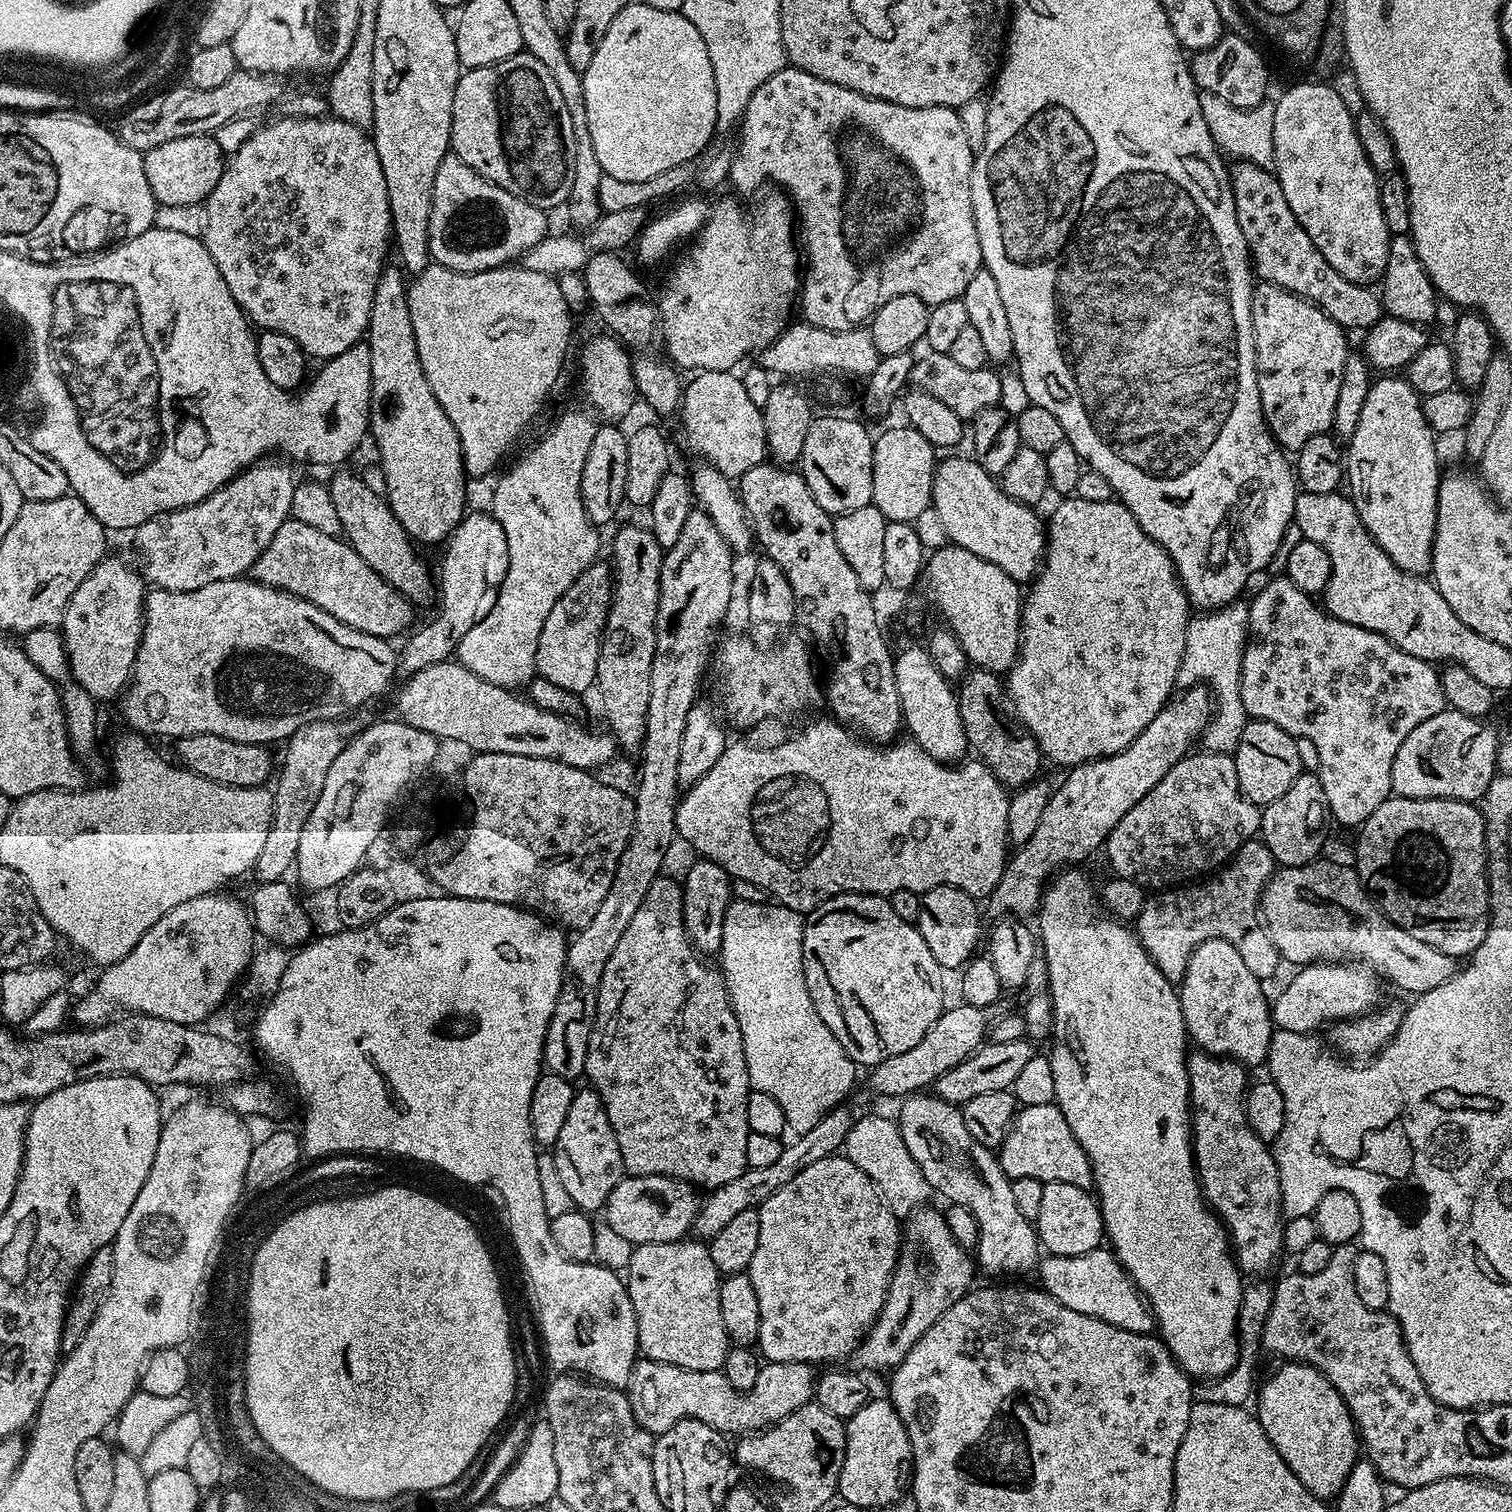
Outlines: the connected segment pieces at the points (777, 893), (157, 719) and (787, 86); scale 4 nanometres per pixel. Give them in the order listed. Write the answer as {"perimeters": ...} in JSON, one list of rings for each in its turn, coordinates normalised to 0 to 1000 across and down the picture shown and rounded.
{"perimeters":[[[[547,476],[540,476],[538,479],[533,479],[530,484],[525,485],[522,489],[511,492],[509,495],[502,495],[501,493],[494,492],[492,489],[488,490],[487,492],[482,491],[478,501],[472,504],[470,510],[464,512],[464,515],[462,515],[462,517],[453,523],[455,524],[453,526],[452,524],[449,527],[447,533],[447,550],[449,555],[452,555],[465,568],[472,569],[473,571],[480,575],[482,580],[505,587],[509,593],[530,604],[538,603],[544,597],[550,593],[556,593],[558,590],[589,591],[591,589],[604,589],[610,591],[618,586],[628,585],[636,588],[644,594],[655,593],[663,581],[664,573],[668,568],[666,550],[667,522],[661,519],[660,515],[657,515],[657,512],[647,501],[638,502],[632,507],[622,505],[603,489],[598,488],[587,493],[580,493],[576,491],[569,491],[559,479],[552,476]]],[[[166,382],[139,385],[139,388],[134,388],[125,392],[113,392],[101,388],[95,396],[95,419],[93,422],[91,433],[87,441],[87,449],[85,450],[85,454],[81,458],[82,474],[85,476],[84,481],[93,485],[100,485],[101,487],[118,488],[128,485],[144,485],[144,488],[152,488],[155,491],[180,493],[182,489],[190,490],[190,487],[200,483],[200,480],[205,478],[226,476],[243,467],[241,466],[245,465],[245,463],[250,462],[259,454],[259,446],[263,446],[263,444],[263,429],[259,429],[257,426],[259,425],[256,423],[243,421],[241,418],[224,411],[224,409],[216,406],[216,403],[194,393],[183,389],[177,389]]],[[[519,44],[517,46],[515,46],[515,49],[507,52],[507,54],[501,57],[501,60],[499,60],[489,80],[488,87],[489,86],[489,93],[484,101],[481,119],[490,127],[489,128],[490,130],[499,129],[505,122],[513,121],[516,124],[514,125],[518,126],[524,133],[524,137],[528,144],[528,156],[530,159],[530,167],[533,170],[533,179],[531,181],[530,190],[528,194],[528,204],[528,206],[529,204],[532,206],[531,211],[534,214],[552,220],[562,218],[576,212],[577,208],[583,202],[586,202],[589,197],[594,197],[597,194],[604,194],[615,202],[627,201],[629,198],[634,199],[637,196],[639,189],[642,189],[642,184],[647,181],[651,171],[647,160],[647,152],[643,136],[644,101],[639,91],[636,78],[633,72],[626,70],[614,71],[594,70],[591,67],[579,66],[567,62],[565,60],[560,60],[560,57],[554,57],[538,49],[533,49],[530,45]]]]}

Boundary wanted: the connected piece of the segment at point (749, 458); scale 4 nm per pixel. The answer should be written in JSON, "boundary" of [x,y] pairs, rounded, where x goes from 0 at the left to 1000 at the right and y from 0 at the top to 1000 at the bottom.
{"boundary":[[[461,245],[458,252],[451,257],[448,278],[452,282],[452,291],[463,301],[466,307],[471,308],[479,315],[489,316],[499,308],[506,306],[508,302],[505,273],[493,261],[489,249],[486,245]]]}

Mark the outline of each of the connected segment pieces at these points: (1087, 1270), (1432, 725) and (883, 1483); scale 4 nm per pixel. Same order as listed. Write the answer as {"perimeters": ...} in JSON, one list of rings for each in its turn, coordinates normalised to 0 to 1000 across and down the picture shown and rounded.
{"perimeters":[[[[728,824],[715,831],[691,830],[687,834],[687,841],[690,854],[702,861],[702,864],[708,864],[708,866],[713,866],[713,869],[726,872],[745,881],[759,882],[763,880],[763,874],[757,858],[746,845],[735,825]]],[[[956,470],[943,475],[940,480],[935,480],[930,485],[930,491],[925,493],[925,499],[921,507],[921,523],[923,526],[935,528],[936,529],[970,529],[976,530],[981,527],[985,520],[987,514],[990,513],[989,496],[991,484],[981,476],[976,476],[966,471]]],[[[575,925],[560,940],[560,959],[557,967],[554,989],[559,995],[570,996],[573,999],[583,999],[596,991],[599,978],[603,976],[603,954],[597,938],[591,933],[589,925]]]]}

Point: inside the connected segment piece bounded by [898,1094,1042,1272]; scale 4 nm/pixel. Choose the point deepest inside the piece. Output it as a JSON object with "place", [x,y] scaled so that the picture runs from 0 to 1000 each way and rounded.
{"place":[640,776]}

